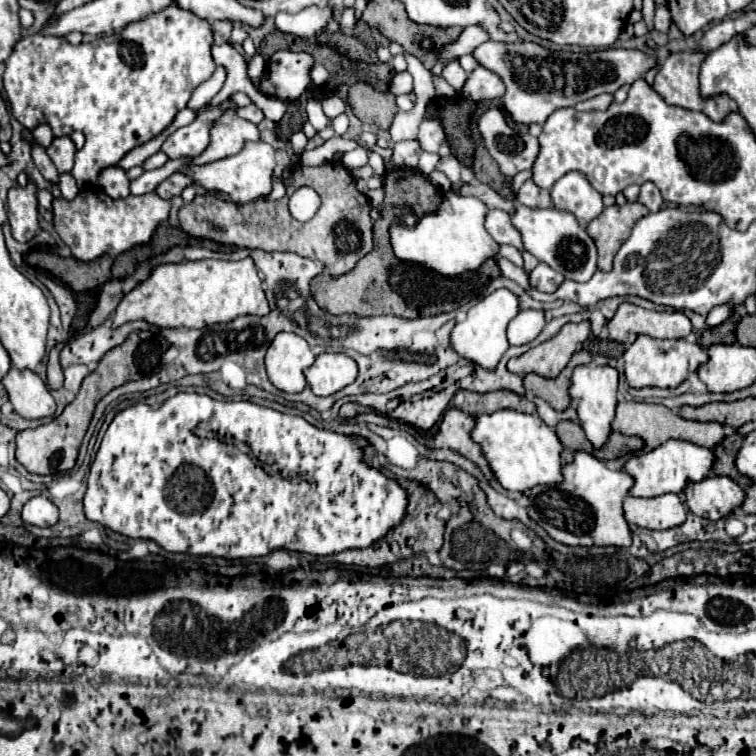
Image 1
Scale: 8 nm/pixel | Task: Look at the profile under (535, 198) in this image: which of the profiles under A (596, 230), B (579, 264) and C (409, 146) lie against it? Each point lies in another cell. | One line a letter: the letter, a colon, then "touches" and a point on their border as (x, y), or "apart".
A: apart
B: touches (531, 207)
C: apart

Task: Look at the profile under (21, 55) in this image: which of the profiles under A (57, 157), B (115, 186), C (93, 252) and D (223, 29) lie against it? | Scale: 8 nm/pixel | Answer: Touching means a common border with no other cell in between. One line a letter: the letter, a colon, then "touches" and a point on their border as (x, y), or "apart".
A: touches (73, 161)
B: touches (102, 170)
C: touches (88, 188)
D: touches (212, 33)

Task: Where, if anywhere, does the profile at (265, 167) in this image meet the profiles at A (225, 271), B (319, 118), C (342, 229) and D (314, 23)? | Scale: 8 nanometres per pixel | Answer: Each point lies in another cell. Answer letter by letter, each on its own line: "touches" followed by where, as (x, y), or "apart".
A: apart
B: apart
C: touches (245, 203)
D: apart

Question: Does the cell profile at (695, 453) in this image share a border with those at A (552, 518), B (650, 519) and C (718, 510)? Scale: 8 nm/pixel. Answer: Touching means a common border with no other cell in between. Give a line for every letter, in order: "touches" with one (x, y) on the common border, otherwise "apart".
A: touches (633, 478)
B: touches (655, 495)
C: touches (695, 483)

